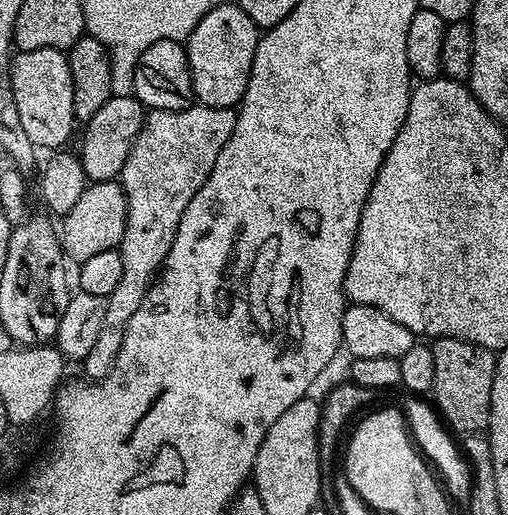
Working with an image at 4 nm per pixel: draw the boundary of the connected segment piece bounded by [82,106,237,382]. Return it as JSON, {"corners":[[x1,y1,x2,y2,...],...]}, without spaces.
{"corners":[[193,106,182,110,151,109,145,115,144,129,138,134,126,166,122,166,118,182,124,187,128,213,126,230,122,234,119,254,122,258,122,278,114,294,107,296,106,318,102,318,102,330,98,330,98,339,90,354,86,354,82,367,89,381,95,382,113,375,116,355,122,350,122,338,130,318,142,306,149,288,164,267,164,259,176,237,178,222,190,198,206,182,222,146,230,138,236,125,236,108,205,108]]}

